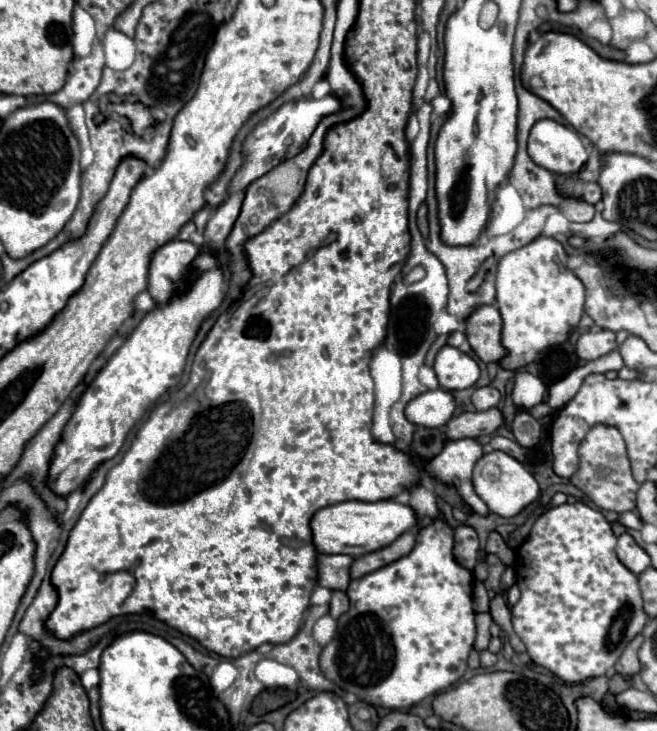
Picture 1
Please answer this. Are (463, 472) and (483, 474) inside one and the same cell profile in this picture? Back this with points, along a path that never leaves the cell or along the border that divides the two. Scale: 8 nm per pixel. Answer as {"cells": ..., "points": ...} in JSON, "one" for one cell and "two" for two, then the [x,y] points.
{"cells":"two","points":[[486,451],[484,456],[475,464],[473,486],[479,498],[485,502],[490,511]]}

